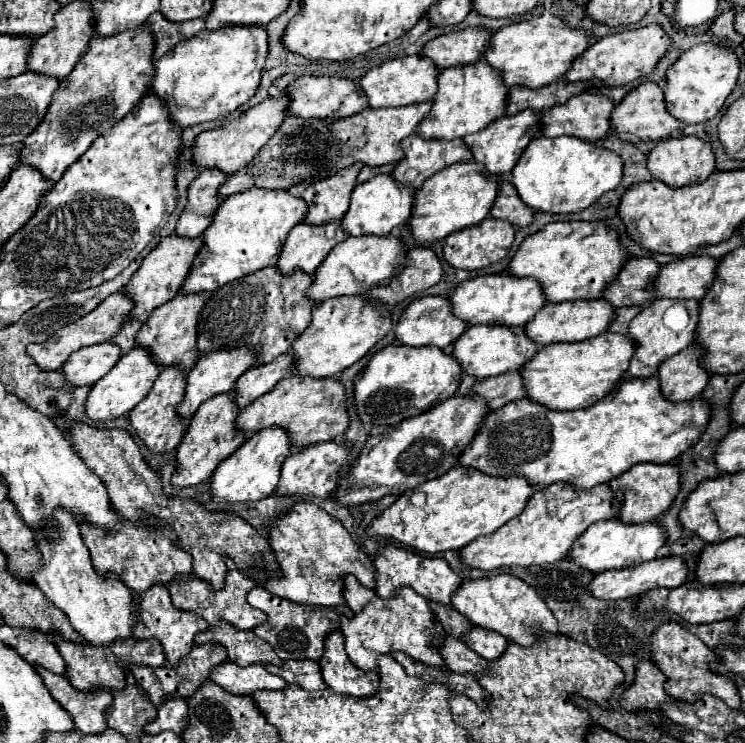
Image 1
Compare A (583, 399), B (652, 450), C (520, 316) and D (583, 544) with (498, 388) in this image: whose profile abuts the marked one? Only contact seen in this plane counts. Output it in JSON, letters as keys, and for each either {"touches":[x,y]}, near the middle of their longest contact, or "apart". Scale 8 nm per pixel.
{"A":{"touches":[523,382]},"B":{"touches":[508,402]},"C":"apart","D":"apart"}

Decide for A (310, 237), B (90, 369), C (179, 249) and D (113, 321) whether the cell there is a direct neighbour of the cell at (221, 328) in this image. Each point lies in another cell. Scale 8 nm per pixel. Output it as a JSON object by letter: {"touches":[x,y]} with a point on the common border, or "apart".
{"A":{"touches":[293,271]},"B":"apart","C":"apart","D":"apart"}

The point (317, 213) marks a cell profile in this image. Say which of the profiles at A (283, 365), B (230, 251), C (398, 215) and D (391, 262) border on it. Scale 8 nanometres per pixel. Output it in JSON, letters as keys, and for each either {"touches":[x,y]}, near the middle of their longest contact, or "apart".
{"A":"apart","B":{"touches":[308,207]},"C":{"touches":[349,201]},"D":"apart"}

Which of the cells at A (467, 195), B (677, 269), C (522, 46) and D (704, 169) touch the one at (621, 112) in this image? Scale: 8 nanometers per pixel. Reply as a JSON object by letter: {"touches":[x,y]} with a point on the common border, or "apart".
{"A":"apart","B":"apart","C":"apart","D":{"touches":[666,138]}}

